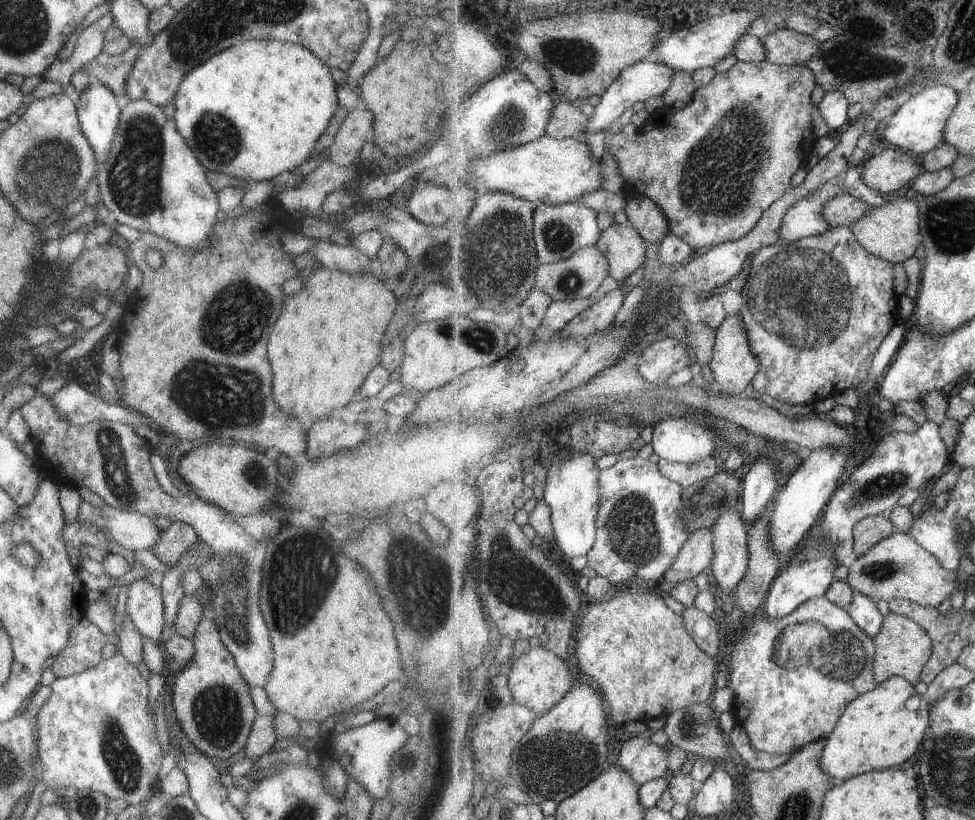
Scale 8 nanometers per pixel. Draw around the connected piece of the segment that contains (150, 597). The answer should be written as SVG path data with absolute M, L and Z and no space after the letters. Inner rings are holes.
M144 579L127 585L125 613L135 631L147 640L158 641L163 630L163 604L159 589Z

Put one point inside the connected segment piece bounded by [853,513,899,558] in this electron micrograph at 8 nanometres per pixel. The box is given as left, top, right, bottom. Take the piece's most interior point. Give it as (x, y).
(871, 531)

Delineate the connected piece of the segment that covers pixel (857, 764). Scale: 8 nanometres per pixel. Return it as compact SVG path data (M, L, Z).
M899 676L889 678L847 706L836 730L826 740L821 768L831 778L847 781L867 772L900 767L919 754L917 750L932 724L930 710L928 698L919 694L911 682Z

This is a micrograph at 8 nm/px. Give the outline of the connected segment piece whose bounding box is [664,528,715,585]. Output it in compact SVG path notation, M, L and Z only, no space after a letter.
M713 529L697 530L681 548L677 561L669 568L664 580L677 585L693 580L695 576L699 576L712 566L713 558L715 558Z

